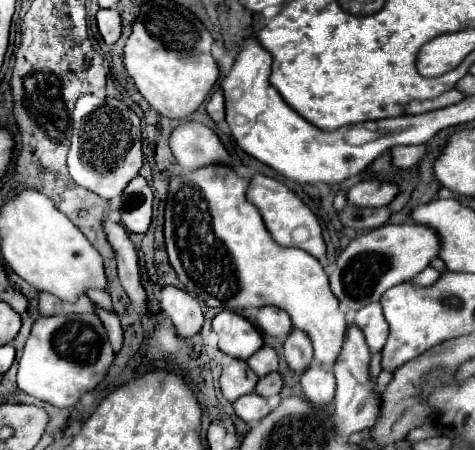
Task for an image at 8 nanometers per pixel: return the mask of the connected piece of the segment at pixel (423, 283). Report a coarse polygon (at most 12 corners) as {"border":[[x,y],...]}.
{"border":[[428,266],[410,280],[410,284],[428,288],[440,272]]}

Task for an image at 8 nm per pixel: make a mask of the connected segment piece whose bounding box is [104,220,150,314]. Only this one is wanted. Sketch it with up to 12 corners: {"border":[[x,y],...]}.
{"border":[[106,220],[120,284],[148,314],[138,256],[128,232]]}

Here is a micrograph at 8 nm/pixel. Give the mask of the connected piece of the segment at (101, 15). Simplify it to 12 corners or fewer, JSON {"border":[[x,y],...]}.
{"border":[[98,10],[96,22],[106,44],[120,38],[120,12]]}

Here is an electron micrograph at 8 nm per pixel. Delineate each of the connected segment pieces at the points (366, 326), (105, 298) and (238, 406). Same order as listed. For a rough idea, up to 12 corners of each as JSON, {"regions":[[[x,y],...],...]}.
{"regions":[[[372,302],[354,314],[372,354],[384,348],[388,324]],[[104,290],[88,292],[88,298],[94,304],[112,312],[110,294]],[[246,394],[234,402],[236,416],[246,424],[272,412],[266,398]]]}

